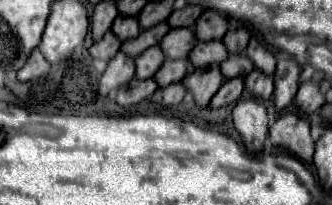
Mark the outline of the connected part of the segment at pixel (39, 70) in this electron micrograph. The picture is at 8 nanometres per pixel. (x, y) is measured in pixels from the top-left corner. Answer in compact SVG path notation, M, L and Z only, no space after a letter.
M34 50L30 54L30 60L24 64L22 70L18 70L18 80L20 82L30 82L34 78L46 76L50 72L50 64L46 64L46 60L42 60L42 54L38 50Z

